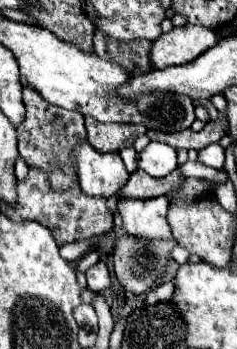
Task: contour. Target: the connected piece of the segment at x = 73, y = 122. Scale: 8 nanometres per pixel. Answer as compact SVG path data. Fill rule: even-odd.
M24 87L22 95L24 95L26 112L24 120L17 127L19 155L28 161L30 168L36 167L48 171L50 185L56 191L64 191L76 181L76 169L74 169L74 161L70 157L70 149L74 147L74 141L78 141L78 137L86 137L84 115L78 111L66 111L66 109L50 105L32 87ZM55 160L58 161L58 164L54 162ZM51 161L55 165L50 166Z

